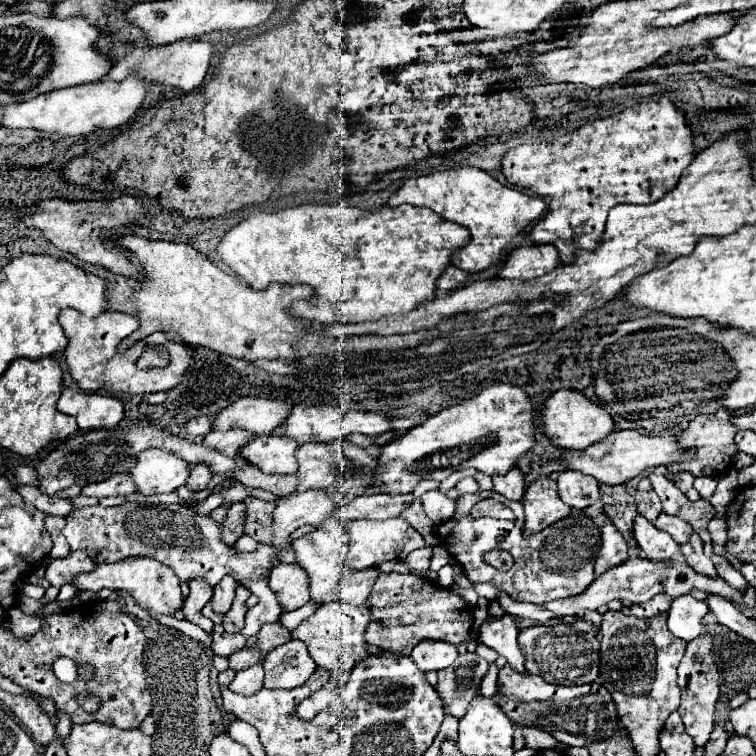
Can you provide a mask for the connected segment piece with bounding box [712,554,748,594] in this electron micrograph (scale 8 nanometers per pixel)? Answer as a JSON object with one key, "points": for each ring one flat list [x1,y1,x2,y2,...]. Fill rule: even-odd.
{"points":[[712,554,712,560,714,560,714,564,716,564,716,570,718,570,718,576,722,578,722,580,726,580,732,588,736,588,738,592,746,592,746,588,748,588,748,582,744,580,744,576,724,558,724,556,718,556,718,554]]}

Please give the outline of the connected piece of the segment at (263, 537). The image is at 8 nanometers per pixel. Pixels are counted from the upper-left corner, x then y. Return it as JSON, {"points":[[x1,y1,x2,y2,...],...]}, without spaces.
{"points":[[246,498,246,522,244,534,252,536,260,544,270,544,270,520,274,512,274,502,264,502,256,498]]}

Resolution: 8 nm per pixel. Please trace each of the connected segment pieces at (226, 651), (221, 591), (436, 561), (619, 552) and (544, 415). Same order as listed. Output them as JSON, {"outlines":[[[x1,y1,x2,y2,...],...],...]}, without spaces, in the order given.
{"outlines":[[[212,634,212,652,218,654,218,656,230,656,238,650,244,648,244,642,246,638,242,634]],[[224,576,216,586,214,586,214,596,212,596,212,610,216,614,226,614,232,606,232,600,234,600,234,588,236,588,236,582,232,580,232,576]],[[438,545,433,547,433,556,432,560,430,561,430,571,437,572,439,571,444,565,446,565,452,556,446,550,446,548,442,545]],[[606,518,604,526,602,526,602,548,596,558,596,576,602,576,606,570,610,570,618,564,624,564,626,558,628,558,626,540]],[[558,390,542,404,540,410,540,424,542,434,558,448,564,450,582,450,590,444,596,444,610,432,614,432,614,420,600,404,592,404,582,392,578,390]]]}

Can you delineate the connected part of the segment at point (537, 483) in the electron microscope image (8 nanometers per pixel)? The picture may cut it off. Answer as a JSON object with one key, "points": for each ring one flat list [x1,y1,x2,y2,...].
{"points":[[550,476,534,480,522,498,526,512,526,534,542,532,546,526,566,518,572,510,564,504,556,492,556,482]]}

